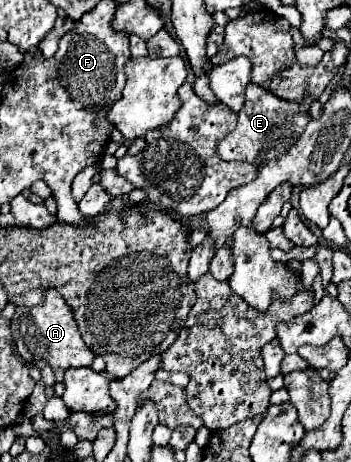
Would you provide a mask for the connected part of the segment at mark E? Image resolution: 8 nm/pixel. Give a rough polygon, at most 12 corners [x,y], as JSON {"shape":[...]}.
{"shape":[[250,83],[222,159],[288,147],[308,111]]}

